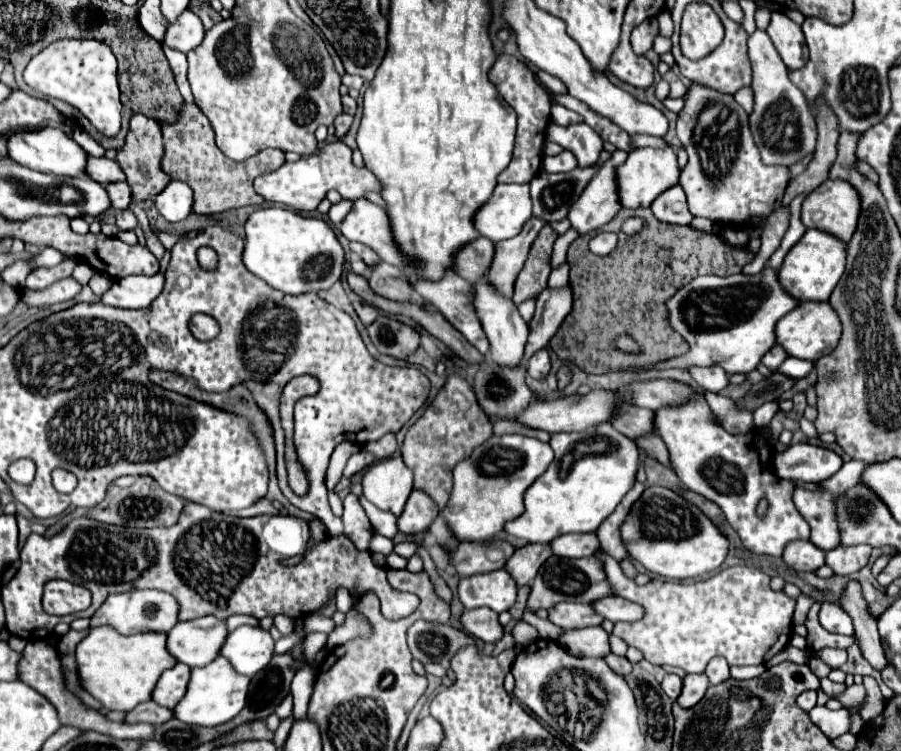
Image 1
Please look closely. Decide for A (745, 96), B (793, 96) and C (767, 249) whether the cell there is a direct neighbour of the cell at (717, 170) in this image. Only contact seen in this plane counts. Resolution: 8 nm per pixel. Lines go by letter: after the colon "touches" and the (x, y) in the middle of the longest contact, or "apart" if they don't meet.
A: touches (739, 104)
B: touches (757, 147)
C: touches (773, 211)

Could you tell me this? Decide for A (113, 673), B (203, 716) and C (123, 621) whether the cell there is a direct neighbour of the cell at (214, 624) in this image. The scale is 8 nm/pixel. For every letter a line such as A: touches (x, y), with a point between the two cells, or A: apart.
A: touches (168, 650)
B: touches (205, 664)
C: touches (174, 626)

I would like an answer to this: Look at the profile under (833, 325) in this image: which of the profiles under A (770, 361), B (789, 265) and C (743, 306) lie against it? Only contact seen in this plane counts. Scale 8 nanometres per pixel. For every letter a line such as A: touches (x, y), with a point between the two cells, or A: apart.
A: touches (783, 348)
B: touches (814, 301)
C: touches (779, 320)

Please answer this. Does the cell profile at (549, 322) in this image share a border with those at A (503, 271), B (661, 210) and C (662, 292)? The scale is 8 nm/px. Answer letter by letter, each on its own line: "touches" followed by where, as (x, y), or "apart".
A: apart
B: apart
C: touches (566, 316)

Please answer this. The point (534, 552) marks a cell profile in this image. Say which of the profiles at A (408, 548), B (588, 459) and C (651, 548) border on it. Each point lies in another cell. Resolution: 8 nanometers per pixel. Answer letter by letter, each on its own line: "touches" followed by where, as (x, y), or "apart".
A: apart
B: touches (538, 542)
C: apart

